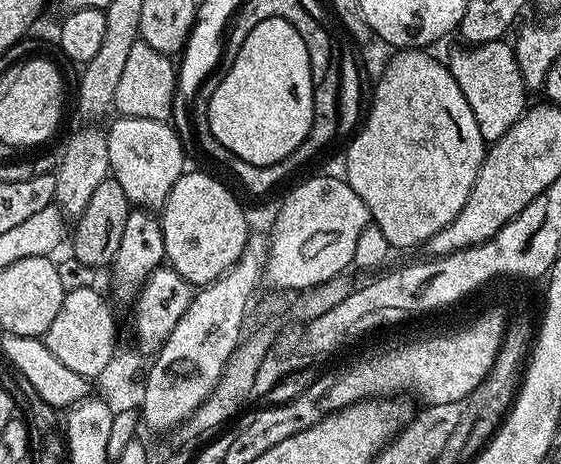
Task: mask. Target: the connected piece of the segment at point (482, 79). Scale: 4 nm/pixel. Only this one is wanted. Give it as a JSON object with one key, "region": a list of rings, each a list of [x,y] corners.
{"region":[[[510,41],[468,45],[463,49],[452,52],[449,69],[453,80],[457,80],[457,88],[461,88],[465,100],[469,100],[469,108],[473,108],[473,116],[477,120],[477,128],[481,128],[484,143],[490,144],[505,136],[505,132],[517,124],[523,111],[528,109],[529,91],[517,64],[515,47]]]}

